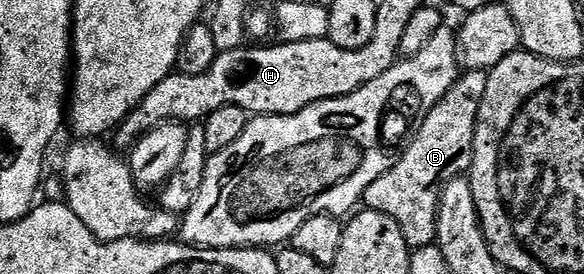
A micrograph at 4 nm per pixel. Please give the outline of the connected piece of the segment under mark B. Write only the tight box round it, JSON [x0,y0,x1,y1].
[362,69,488,248]

